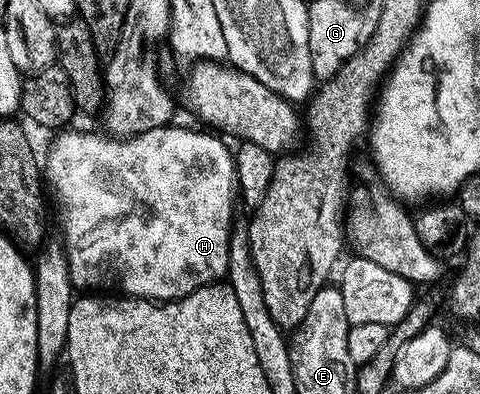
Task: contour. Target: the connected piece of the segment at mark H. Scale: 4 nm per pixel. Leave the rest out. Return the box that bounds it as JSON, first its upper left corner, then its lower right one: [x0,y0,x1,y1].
[49,126,239,302]

